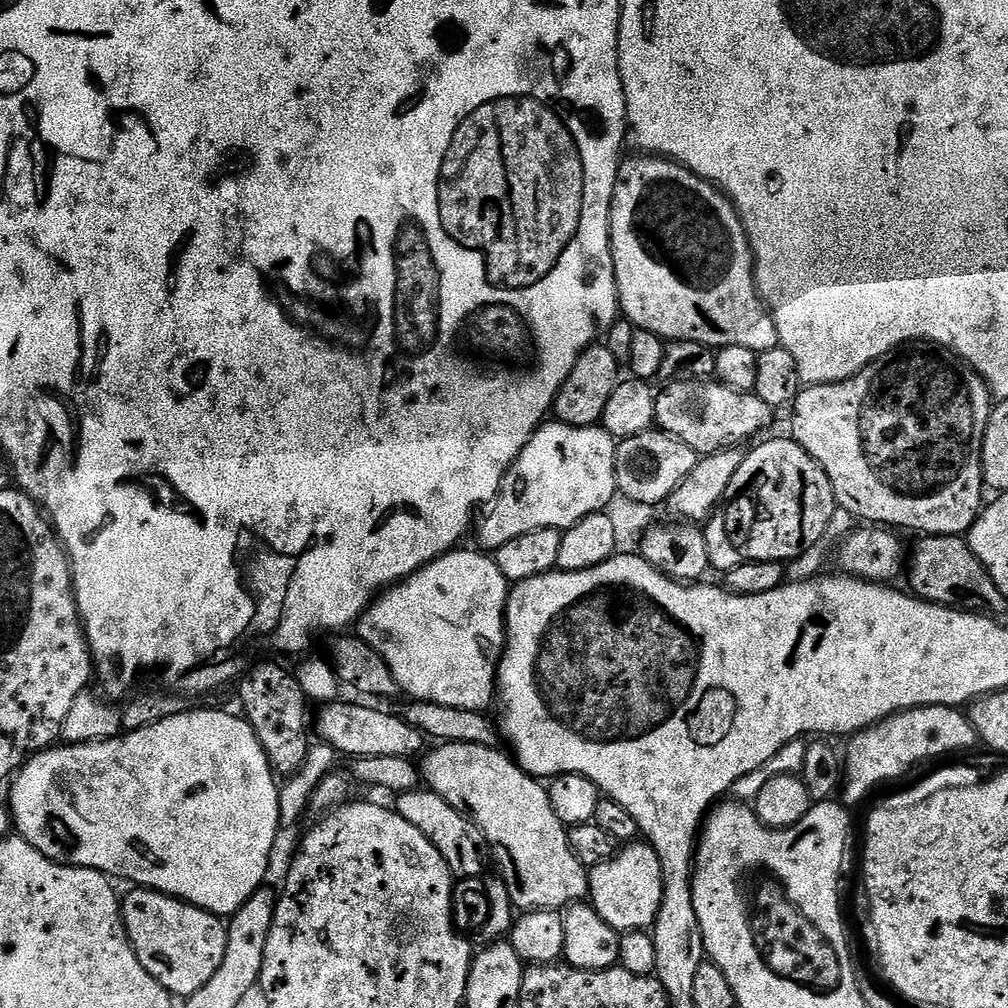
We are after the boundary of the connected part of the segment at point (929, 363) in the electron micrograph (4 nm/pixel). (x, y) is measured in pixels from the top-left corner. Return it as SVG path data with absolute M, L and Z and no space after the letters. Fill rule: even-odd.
M917 342L897 348L895 352L887 352L885 356L878 358L848 380L837 384L813 384L805 387L791 409L793 412L790 436L820 463L822 470L826 470L826 474L830 477L830 486L836 495L837 505L843 511L845 508L850 515L857 516L860 522L867 522L872 526L891 526L896 530L909 528L910 531L916 532L915 534L929 536L964 536L980 515L982 505L985 503L982 446L993 407L994 397L991 388L965 360L961 360L949 348L941 348L938 344Z

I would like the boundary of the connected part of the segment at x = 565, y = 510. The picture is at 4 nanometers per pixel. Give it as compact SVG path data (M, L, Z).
M545 422L536 429L535 434L526 442L522 454L512 463L512 468L504 476L500 493L487 509L488 517L475 529L480 539L479 547L495 550L514 542L522 534L530 534L543 528L561 530L574 526L582 518L595 512L605 511L612 499L617 499L616 487L616 446L617 439L602 426L575 428L559 422Z

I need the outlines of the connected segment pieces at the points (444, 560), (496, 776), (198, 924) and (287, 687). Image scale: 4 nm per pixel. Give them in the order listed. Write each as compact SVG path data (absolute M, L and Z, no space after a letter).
M480 550L460 551L439 556L414 575L381 592L360 617L358 635L386 658L386 666L390 666L390 674L394 674L405 697L434 702L438 706L484 712L491 704L493 707L497 695L496 674L506 643L504 611L508 605L510 582L502 570L498 570L491 555Z
M443 742L435 747L423 757L423 783L477 824L487 843L489 840L508 852L520 879L510 881L506 889L511 903L520 910L547 912L583 901L588 896L589 869L574 858L568 829L558 822L547 787L528 775L507 751L500 752L499 747Z
M133 887L132 892L123 893L120 905L120 916L124 919L126 934L130 938L133 950L138 954L138 962L160 983L166 991L176 998L193 996L210 978L217 973L218 967L225 958L228 929L225 921L212 912L195 908L184 900L177 900L165 892L156 892L152 888Z
M256 664L245 671L239 681L242 715L254 730L258 742L262 742L264 753L272 764L277 777L293 776L306 762L310 747L310 701L302 686L298 686L295 675L280 664Z

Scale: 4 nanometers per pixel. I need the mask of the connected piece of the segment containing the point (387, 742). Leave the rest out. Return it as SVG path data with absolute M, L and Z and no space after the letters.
M328 702L320 713L314 716L314 732L321 741L329 744L341 757L359 758L394 758L406 756L416 758L425 751L426 738L414 726L404 721L403 715L383 712L380 708L367 708L367 703L344 704L345 702Z

